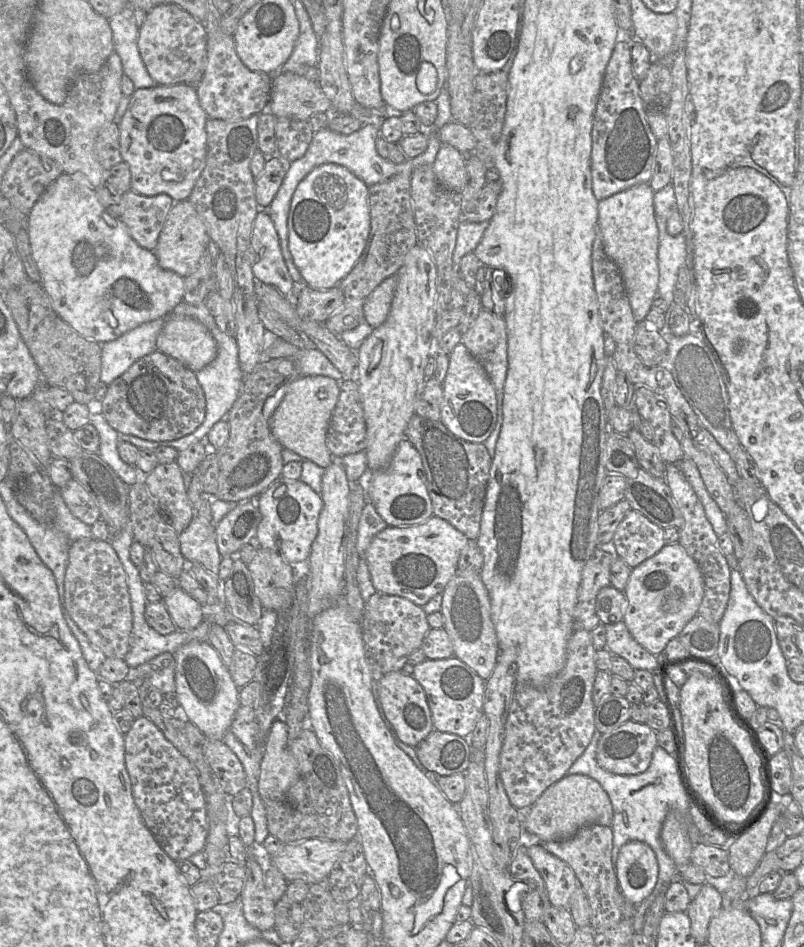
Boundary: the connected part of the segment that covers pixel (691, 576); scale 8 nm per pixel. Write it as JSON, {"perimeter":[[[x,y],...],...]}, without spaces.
{"perimeter":[[[680,543],[666,544],[658,553],[632,569],[625,590],[623,621],[632,637],[653,655],[659,655],[667,643],[678,637],[685,625],[698,614],[704,596],[704,580],[698,564]]]}

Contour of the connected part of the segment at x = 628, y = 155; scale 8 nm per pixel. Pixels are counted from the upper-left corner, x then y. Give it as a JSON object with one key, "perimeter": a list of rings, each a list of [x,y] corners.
{"perimeter":[[[620,38],[604,70],[591,129],[590,173],[592,191],[597,201],[635,185],[649,183],[653,175],[657,139],[647,122],[647,108],[640,95],[639,82],[632,70],[631,42],[629,39]]]}

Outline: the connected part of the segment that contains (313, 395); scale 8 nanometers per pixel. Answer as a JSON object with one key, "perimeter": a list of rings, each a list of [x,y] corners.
{"perimeter":[[[299,376],[293,381],[269,419],[274,437],[284,449],[293,451],[325,469],[333,462],[326,445],[326,435],[332,413],[339,398],[339,382],[327,376]]]}

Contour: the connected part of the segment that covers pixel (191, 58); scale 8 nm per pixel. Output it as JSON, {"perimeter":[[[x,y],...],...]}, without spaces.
{"perimeter":[[[160,4],[148,12],[143,25],[140,28],[138,48],[139,48],[139,52],[142,57],[142,60],[147,68],[147,71],[149,72],[150,76],[153,78],[153,80],[158,85],[189,84],[199,71],[205,71],[205,69],[206,69],[206,65],[207,65],[207,32],[205,30],[205,26],[204,26],[203,22],[197,21],[189,12],[182,9],[180,6],[178,6],[176,4]]]}

